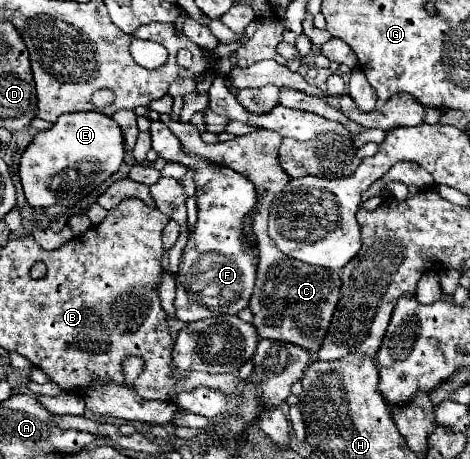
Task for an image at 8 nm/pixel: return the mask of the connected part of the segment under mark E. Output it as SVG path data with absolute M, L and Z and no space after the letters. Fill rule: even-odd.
M95 111L61 115L51 129L35 135L21 157L19 177L27 203L33 209L47 209L51 205L71 207L113 175L123 159L123 133L111 117Z

